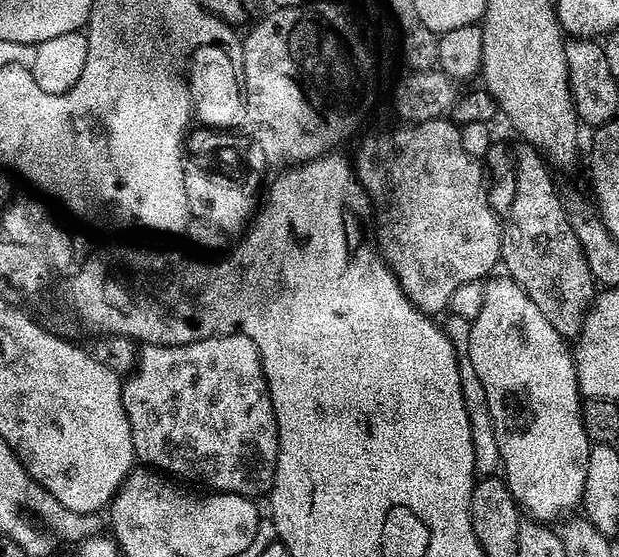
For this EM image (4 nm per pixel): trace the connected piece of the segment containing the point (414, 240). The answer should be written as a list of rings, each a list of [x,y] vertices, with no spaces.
[[[439,119],[437,121],[419,121],[417,123],[406,123],[401,126],[395,133],[390,133],[387,137],[378,137],[375,141],[370,141],[366,145],[366,149],[362,149],[358,153],[358,161],[356,160],[356,172],[358,180],[363,182],[367,193],[370,194],[372,202],[373,216],[378,216],[378,237],[376,236],[376,244],[383,258],[390,265],[396,275],[400,287],[404,291],[404,295],[408,295],[408,299],[420,311],[431,315],[445,314],[450,307],[450,300],[460,287],[464,287],[464,283],[472,283],[473,281],[482,281],[489,278],[494,268],[499,268],[502,259],[502,239],[504,236],[504,221],[499,214],[495,213],[494,208],[490,206],[490,194],[488,192],[488,177],[482,174],[483,162],[477,157],[468,155],[468,151],[464,151],[464,143],[462,142],[461,128],[453,120]]]

